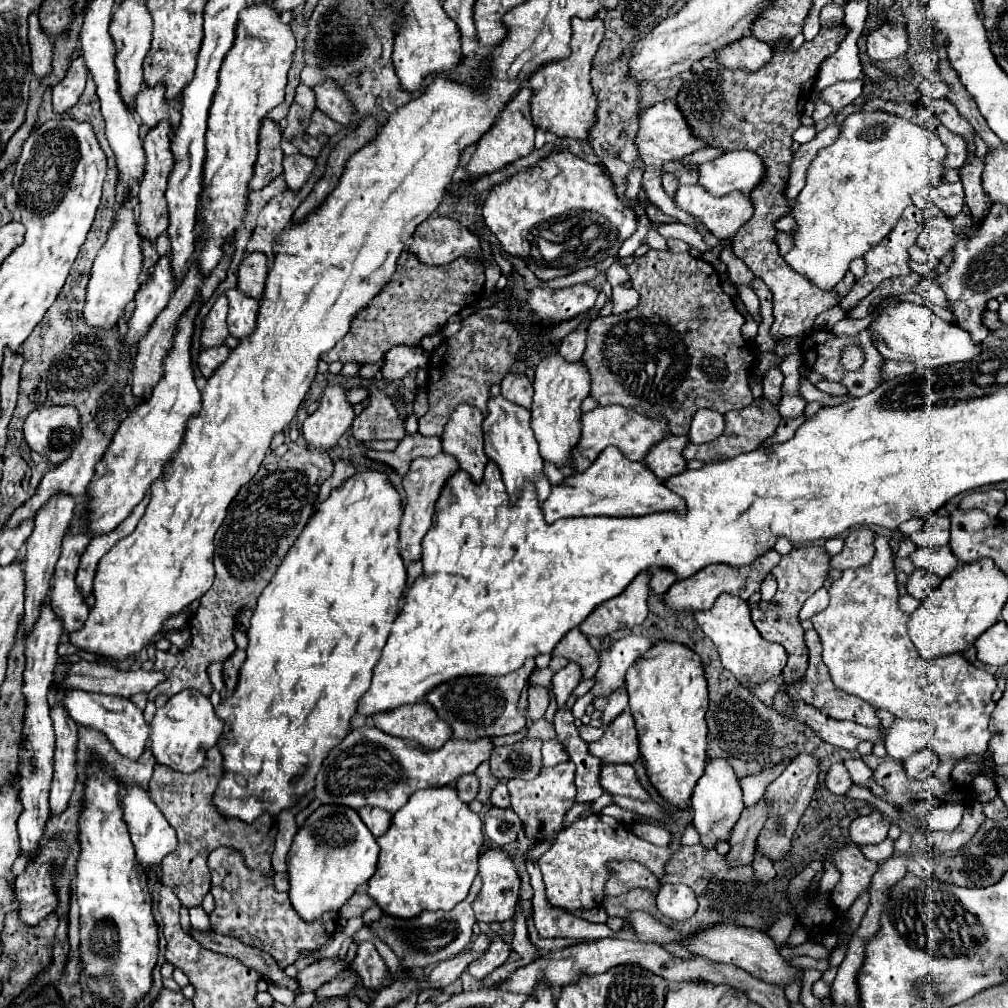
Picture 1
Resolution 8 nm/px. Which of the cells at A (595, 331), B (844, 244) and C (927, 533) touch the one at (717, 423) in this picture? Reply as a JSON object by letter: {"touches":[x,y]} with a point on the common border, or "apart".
{"A":{"touches":[697,411]},"B":"apart","C":"apart"}

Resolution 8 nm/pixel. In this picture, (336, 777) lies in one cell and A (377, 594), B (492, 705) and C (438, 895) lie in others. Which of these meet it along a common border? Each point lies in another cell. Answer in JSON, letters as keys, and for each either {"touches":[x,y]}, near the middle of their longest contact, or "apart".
{"A":{"touches":[324,758]},"B":{"touches":[470,740]},"C":{"touches":[421,789]}}

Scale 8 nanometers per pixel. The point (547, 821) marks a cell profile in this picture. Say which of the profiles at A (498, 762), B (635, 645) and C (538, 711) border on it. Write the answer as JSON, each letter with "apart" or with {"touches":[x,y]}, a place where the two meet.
{"A":{"touches":[524,778]},"B":"apart","C":"apart"}

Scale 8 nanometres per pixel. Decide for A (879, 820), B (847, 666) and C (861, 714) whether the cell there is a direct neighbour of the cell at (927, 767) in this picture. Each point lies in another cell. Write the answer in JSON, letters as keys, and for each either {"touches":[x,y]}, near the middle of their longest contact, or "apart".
{"A":"apart","B":{"touches":[938,757]},"C":"apart"}

